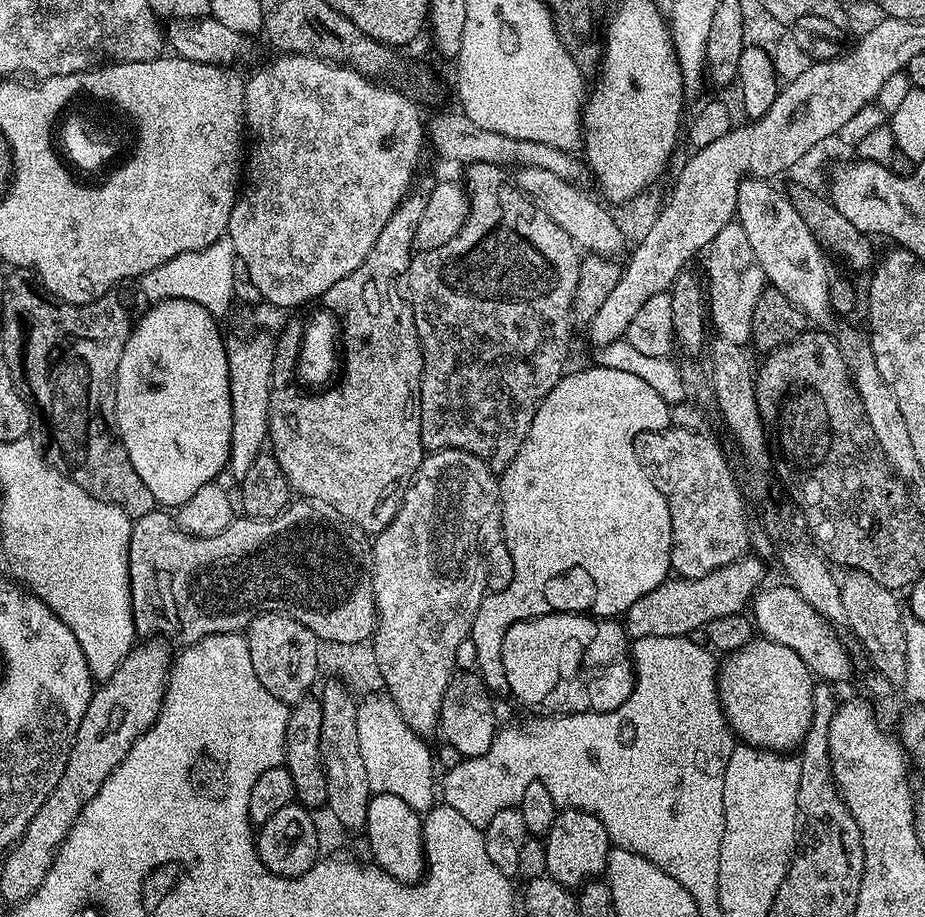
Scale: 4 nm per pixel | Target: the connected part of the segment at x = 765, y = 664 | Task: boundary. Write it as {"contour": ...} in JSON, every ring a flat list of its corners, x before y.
{"contour":[[754,638,742,646,742,650,727,653,719,665,716,678,720,705,733,733,745,744,785,754,799,749,806,738,806,730,810,730,813,687,812,669,808,668,802,658,798,658,798,654,794,654,794,650,790,650,790,646,782,646,763,638]]}

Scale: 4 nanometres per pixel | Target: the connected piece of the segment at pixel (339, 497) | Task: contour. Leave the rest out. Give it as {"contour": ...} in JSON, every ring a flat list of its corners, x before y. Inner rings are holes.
{"contour":[[409,191,404,201,396,207,394,214,390,216,390,222,386,222,386,226,382,226,382,234,378,234,378,242,374,242,374,250,370,250,370,254,366,254,366,262,362,262,362,266,358,266,358,270,354,270,354,274,342,278,342,282,334,282,334,286,330,286,330,290,323,292,311,306,305,307,303,311,296,314,301,314,301,316,294,317,285,326,284,333,276,340,276,357,272,367,268,440,270,441,271,455,276,457,282,474,288,480,289,489,293,493,301,492,304,495,301,497,331,510,339,519,346,520,349,524,357,524,363,532,369,534,381,532,396,516,396,511,400,509,406,490,426,455,420,433,420,375,424,359,420,349,420,339,414,326,412,306,406,299,401,284,402,277,407,273,408,267,412,265,416,227,422,218,422,210,426,210,426,202,428,201,428,197,423,191,421,193,416,191]]}

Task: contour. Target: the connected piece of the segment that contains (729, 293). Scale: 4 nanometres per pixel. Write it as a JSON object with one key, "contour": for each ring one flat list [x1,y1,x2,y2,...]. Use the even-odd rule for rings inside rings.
{"contour":[[738,222,722,226,722,230,718,230,718,238,708,243,707,256,706,311,711,327,716,327,715,335,719,339,736,340,740,345,747,345,752,339,754,306,758,306,758,298,764,292,766,281,762,266,758,266,758,258,754,258,750,238,746,238,746,230,742,230]]}

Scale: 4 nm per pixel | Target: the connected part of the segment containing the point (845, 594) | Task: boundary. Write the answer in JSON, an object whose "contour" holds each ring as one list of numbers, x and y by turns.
{"contour":[[852,570,845,576,848,577,841,579,839,586,847,627,852,627,852,632,860,639,861,646,872,655,875,671,883,676,889,685,903,685,906,678,906,616,904,612,904,616,900,613,901,597,861,572]]}

